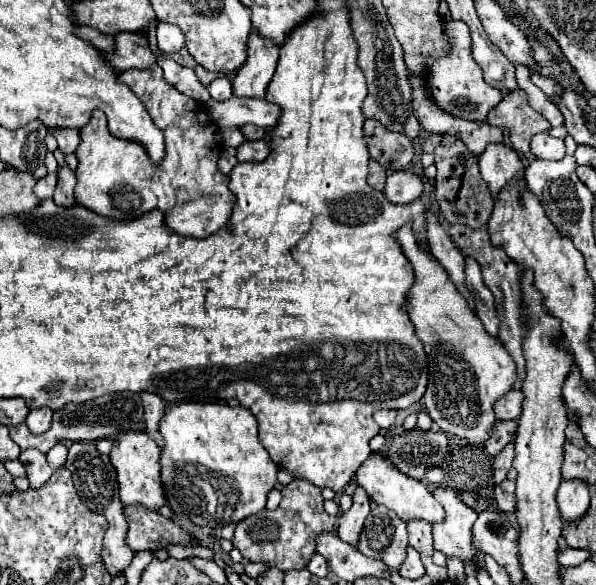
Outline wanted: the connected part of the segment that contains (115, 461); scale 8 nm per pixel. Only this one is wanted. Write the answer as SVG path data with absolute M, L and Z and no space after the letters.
M126 431L116 435L114 447L110 451L110 461L118 475L122 505L142 505L150 511L158 511L162 505L166 505L160 479L160 449L144 431Z

